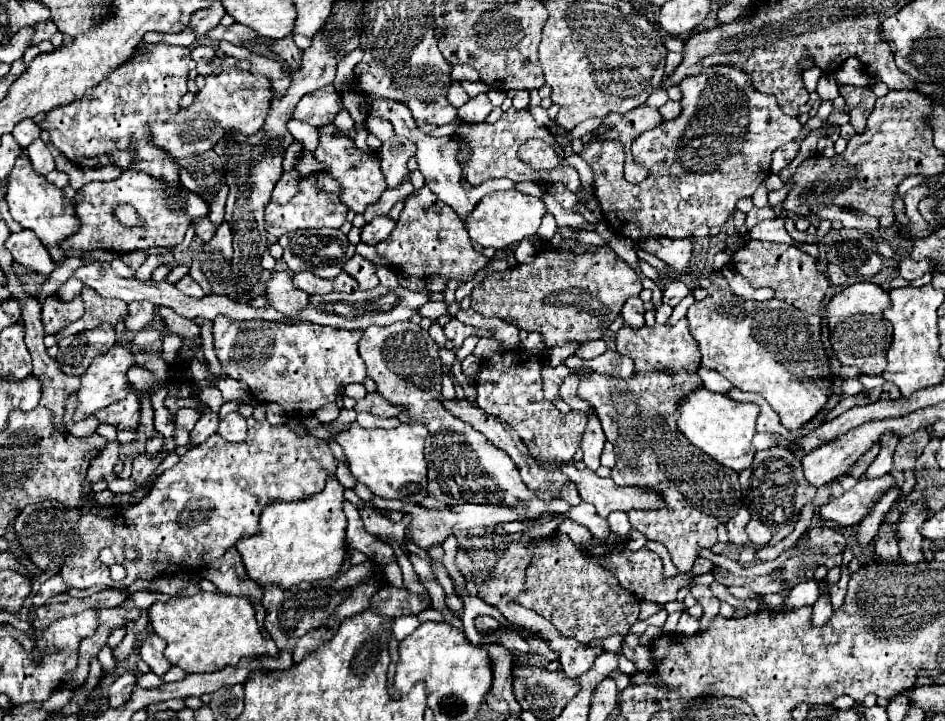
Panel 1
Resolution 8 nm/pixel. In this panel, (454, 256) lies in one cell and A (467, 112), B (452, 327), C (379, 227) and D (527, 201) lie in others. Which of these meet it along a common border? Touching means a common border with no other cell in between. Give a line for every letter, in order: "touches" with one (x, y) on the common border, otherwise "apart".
A: apart
B: apart
C: touches (387, 236)
D: touches (467, 231)

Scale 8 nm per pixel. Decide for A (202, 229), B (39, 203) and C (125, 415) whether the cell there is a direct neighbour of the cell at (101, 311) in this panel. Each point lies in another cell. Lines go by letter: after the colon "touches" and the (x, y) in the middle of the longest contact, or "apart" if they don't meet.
A: apart
B: apart
C: apart

